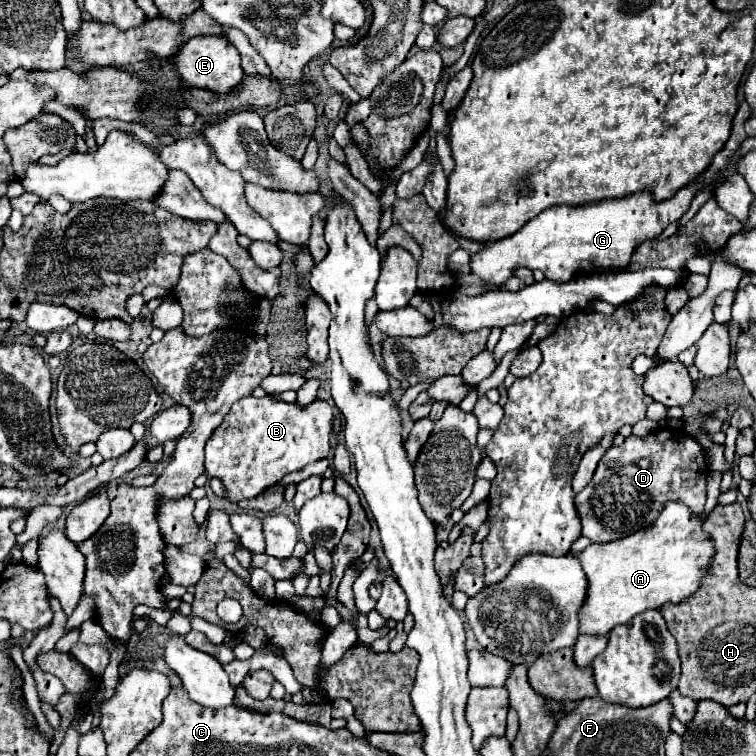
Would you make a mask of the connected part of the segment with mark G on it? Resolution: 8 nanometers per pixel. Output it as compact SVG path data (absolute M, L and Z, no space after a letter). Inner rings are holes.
M696 180L680 188L668 200L656 200L648 188L616 200L602 200L584 206L560 206L548 208L530 220L516 236L488 244L488 248L472 256L472 274L480 276L488 284L502 286L518 268L542 270L548 280L568 282L587 266L587 272L604 268L626 270L634 250L648 238L656 238L672 222L678 222L690 208L692 198L706 186L704 180Z

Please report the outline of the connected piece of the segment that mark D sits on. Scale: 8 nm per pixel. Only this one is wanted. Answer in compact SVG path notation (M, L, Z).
M660 428L656 432L650 432L644 438L628 436L624 440L624 444L612 446L602 456L592 482L574 500L578 516L582 520L582 536L586 536L598 544L606 544L606 542L630 536L630 534L638 532L640 528L646 528L648 524L652 524L668 500L688 504L692 508L692 512L704 512L706 476L708 476L706 454L704 454L702 446L698 444L698 440L692 438L690 434L686 434L682 430L674 432L670 428Z

